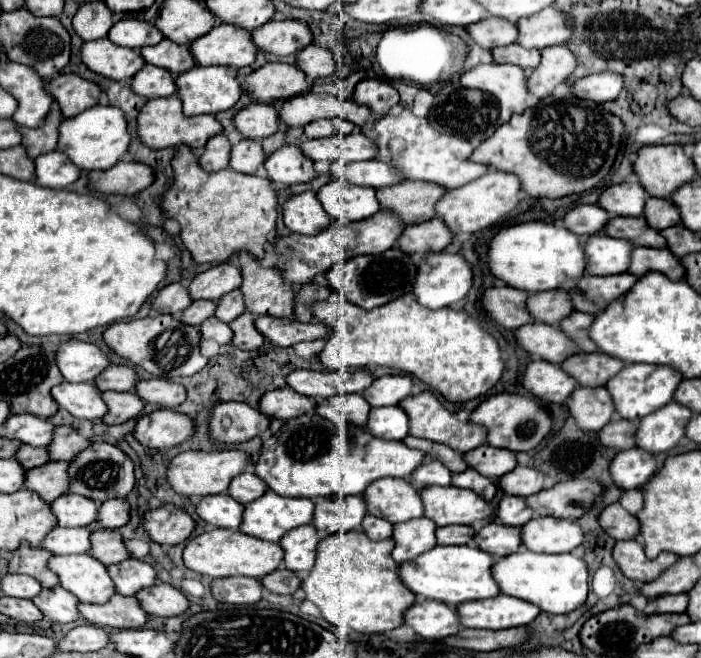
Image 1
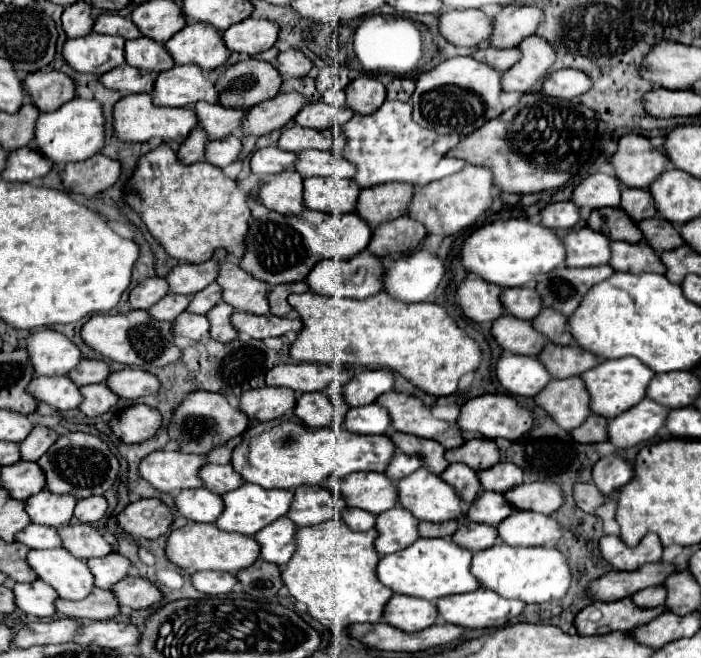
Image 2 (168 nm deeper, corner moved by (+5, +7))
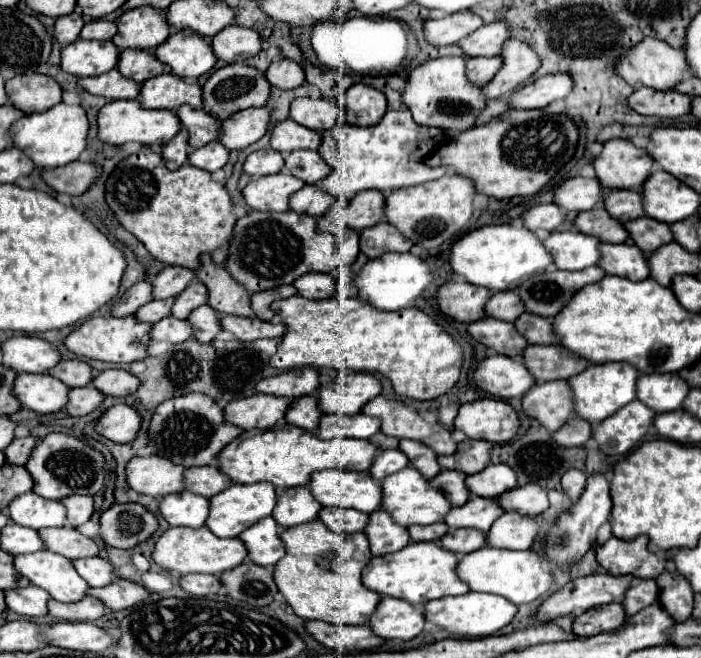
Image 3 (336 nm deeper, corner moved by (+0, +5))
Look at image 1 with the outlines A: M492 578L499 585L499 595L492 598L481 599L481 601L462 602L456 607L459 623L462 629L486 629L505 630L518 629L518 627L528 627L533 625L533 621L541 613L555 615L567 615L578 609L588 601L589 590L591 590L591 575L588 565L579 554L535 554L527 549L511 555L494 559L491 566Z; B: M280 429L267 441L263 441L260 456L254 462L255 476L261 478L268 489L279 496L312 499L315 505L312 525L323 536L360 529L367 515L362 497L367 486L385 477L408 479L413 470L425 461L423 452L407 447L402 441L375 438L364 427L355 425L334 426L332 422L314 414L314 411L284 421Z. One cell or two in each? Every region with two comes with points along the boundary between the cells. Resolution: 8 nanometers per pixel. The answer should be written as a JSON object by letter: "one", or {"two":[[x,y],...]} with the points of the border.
{"A":{"two":[[500,593],[506,593],[530,601],[542,612]]},"B":{"two":[[361,495],[327,495],[317,496],[312,499]]}}

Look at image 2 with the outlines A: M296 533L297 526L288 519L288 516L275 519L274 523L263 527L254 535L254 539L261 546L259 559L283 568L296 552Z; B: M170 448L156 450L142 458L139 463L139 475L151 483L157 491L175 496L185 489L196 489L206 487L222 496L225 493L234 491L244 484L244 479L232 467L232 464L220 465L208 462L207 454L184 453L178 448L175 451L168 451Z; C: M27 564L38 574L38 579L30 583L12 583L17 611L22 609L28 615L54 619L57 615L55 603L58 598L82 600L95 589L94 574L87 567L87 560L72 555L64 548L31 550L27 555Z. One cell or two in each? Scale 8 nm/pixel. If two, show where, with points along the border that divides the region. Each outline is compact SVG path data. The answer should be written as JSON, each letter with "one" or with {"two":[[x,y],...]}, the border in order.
{"A":"one","B":{"two":[[207,461],[198,471],[203,485]]},"C":{"two":[[38,578],[47,582],[57,592],[59,597]]}}

